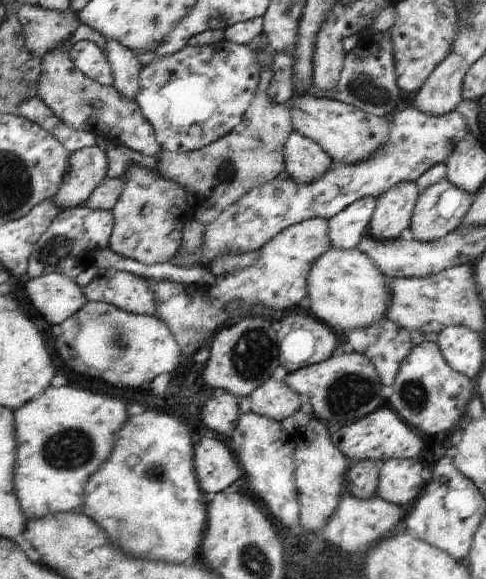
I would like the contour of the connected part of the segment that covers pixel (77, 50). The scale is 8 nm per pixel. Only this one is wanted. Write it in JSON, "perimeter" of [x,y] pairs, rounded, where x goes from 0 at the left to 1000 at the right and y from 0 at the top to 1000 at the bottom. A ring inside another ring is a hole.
{"perimeter":[[[181,69],[163,71],[148,79],[142,90],[144,102],[152,107],[154,116],[177,133],[191,136],[206,147],[233,149],[226,111],[195,74]]]}

